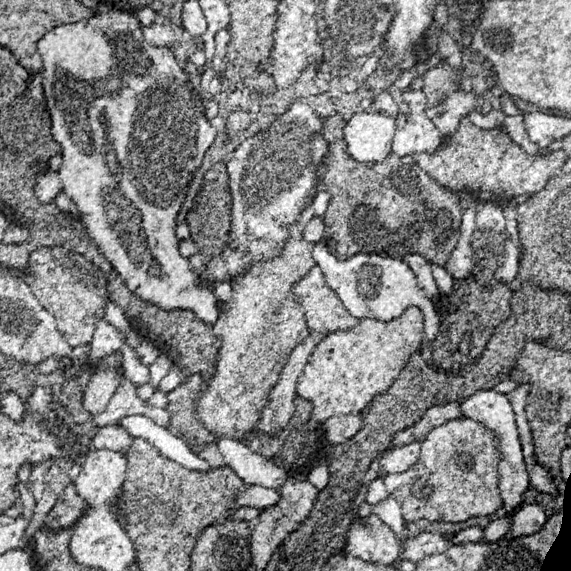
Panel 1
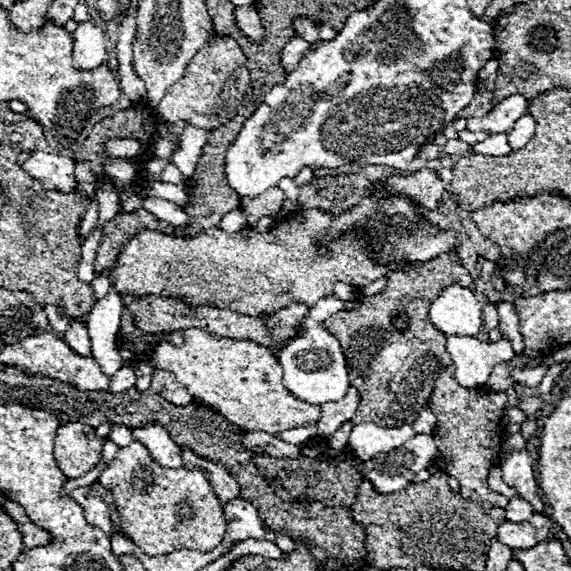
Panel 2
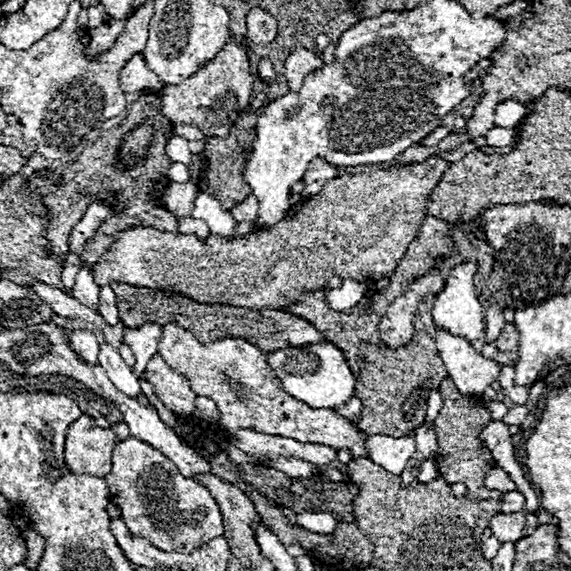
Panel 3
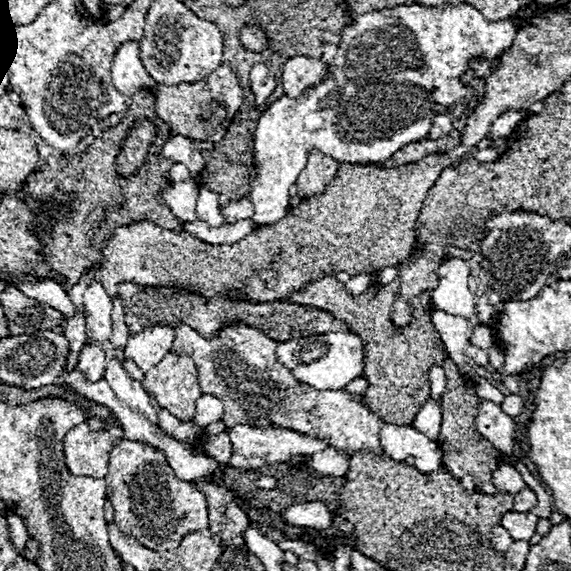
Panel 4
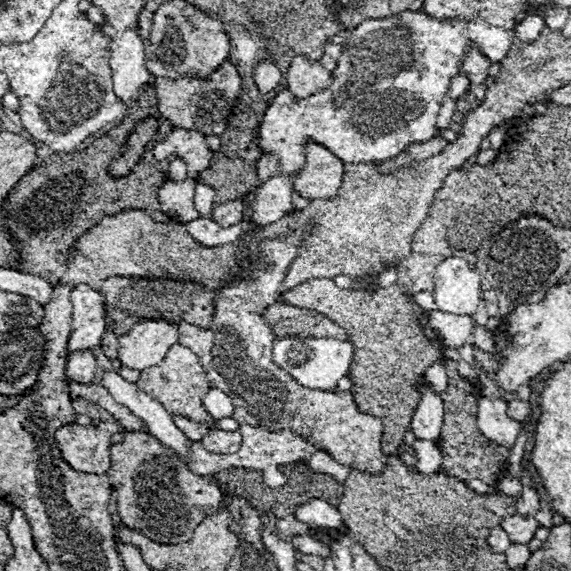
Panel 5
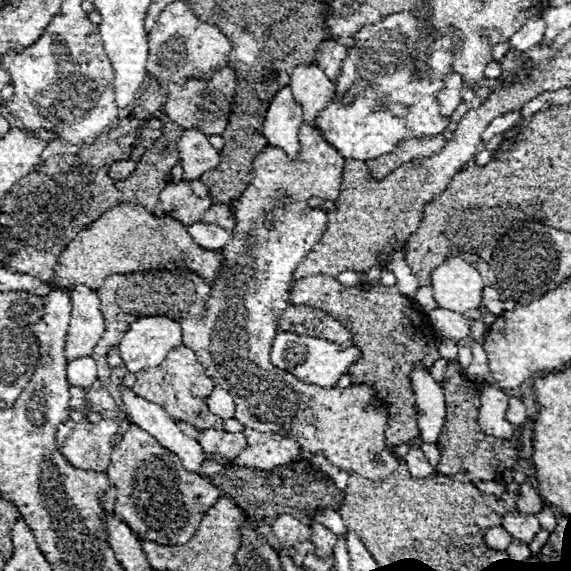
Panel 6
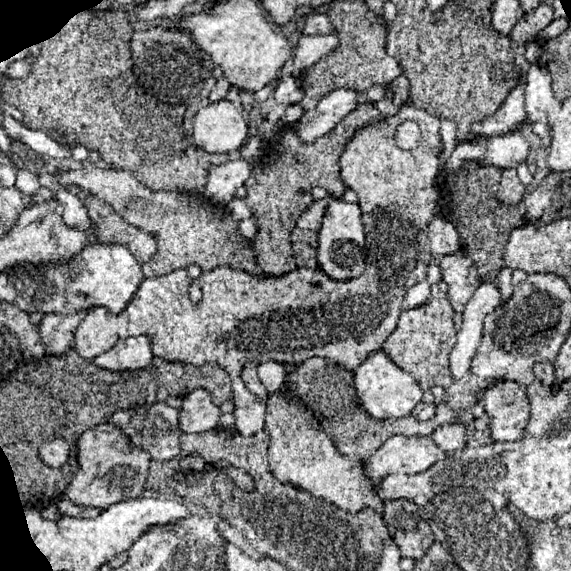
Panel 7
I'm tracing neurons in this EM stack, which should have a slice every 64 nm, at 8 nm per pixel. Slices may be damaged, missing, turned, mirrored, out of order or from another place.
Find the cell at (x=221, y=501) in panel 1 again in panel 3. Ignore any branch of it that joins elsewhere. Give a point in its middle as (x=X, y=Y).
(x=13, y=248)

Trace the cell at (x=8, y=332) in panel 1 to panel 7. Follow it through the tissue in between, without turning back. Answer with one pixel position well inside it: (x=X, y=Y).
(x=111, y=468)

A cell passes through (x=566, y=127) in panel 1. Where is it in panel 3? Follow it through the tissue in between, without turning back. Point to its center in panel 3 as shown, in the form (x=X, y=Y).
(x=496, y=435)

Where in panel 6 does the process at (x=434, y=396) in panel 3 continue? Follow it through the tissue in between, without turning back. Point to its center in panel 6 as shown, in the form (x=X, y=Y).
(x=439, y=369)

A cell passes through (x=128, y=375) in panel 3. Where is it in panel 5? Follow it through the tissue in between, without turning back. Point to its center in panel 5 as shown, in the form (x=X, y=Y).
(x=156, y=417)

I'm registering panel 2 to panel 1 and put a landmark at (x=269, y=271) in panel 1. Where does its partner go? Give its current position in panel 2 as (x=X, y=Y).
(x=294, y=265)

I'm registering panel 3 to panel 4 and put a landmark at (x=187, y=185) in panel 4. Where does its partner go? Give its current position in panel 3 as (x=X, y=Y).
(x=188, y=184)

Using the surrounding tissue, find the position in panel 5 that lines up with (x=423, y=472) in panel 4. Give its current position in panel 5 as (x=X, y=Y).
(x=421, y=474)

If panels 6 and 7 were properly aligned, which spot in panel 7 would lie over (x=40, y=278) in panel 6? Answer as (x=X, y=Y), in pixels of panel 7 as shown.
(x=373, y=515)

